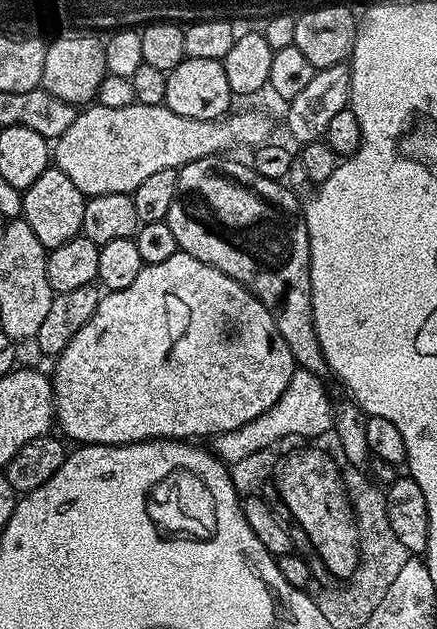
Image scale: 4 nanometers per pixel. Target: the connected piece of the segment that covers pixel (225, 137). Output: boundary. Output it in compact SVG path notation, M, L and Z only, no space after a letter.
M94 103L78 111L75 122L57 137L51 156L55 167L63 170L87 198L120 192L131 194L139 182L155 174L155 170L180 169L181 165L205 156L228 153L228 148L237 148L240 144L253 150L270 143L273 120L267 113L235 112L219 120L196 120L175 114L164 103L135 103L119 110Z

